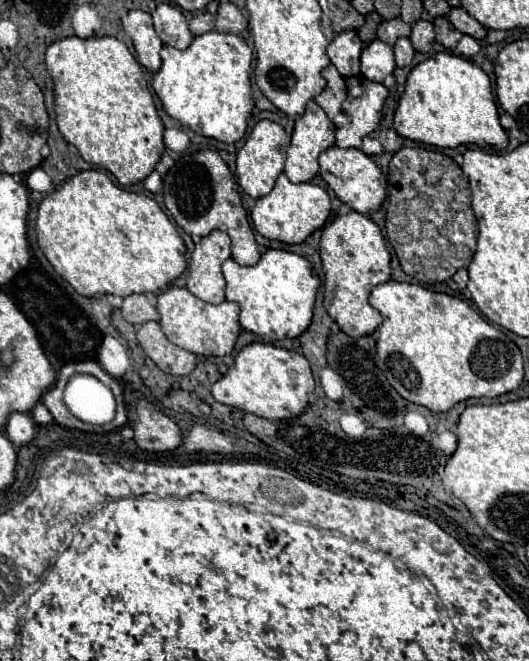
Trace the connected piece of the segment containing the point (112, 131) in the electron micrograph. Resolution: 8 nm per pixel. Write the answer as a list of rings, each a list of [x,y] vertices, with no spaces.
[[[70,36],[48,46],[46,68],[54,80],[54,110],[62,136],[78,148],[86,162],[110,170],[122,186],[142,182],[154,170],[164,152],[164,124],[156,112],[154,98],[142,74],[142,66],[130,54],[126,44],[114,36],[88,40]]]

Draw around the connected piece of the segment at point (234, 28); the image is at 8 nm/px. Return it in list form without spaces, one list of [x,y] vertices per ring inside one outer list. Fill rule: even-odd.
[[[222,2],[218,6],[216,16],[216,32],[230,32],[230,34],[242,34],[248,28],[248,20],[242,16],[242,12],[232,2]]]

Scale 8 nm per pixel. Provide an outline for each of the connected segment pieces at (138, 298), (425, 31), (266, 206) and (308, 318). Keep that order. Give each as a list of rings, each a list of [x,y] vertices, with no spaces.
[[[146,294],[126,296],[120,310],[122,310],[124,320],[128,320],[130,324],[144,324],[148,320],[158,320],[160,318],[156,306],[150,302],[150,298]]]
[[[418,20],[416,24],[412,24],[410,42],[418,52],[422,52],[422,54],[430,52],[434,48],[434,26],[432,26],[432,22]]]
[[[284,174],[278,176],[274,190],[268,196],[262,196],[256,200],[250,218],[258,234],[270,240],[286,242],[286,244],[300,244],[304,242],[314,230],[322,228],[328,220],[331,211],[331,198],[320,186],[302,182],[302,184],[292,184]]]
[[[266,250],[258,264],[254,266],[240,266],[232,258],[222,264],[222,272],[226,278],[226,300],[236,302],[240,308],[239,322],[244,330],[250,330],[266,340],[284,340],[300,336],[312,322],[312,308],[316,300],[316,292],[320,286],[318,276],[314,274],[308,260],[298,254],[286,250]]]

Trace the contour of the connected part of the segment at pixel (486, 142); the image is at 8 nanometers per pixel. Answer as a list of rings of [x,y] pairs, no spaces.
[[[438,52],[412,68],[394,112],[394,130],[402,138],[438,148],[476,144],[502,150],[508,146],[508,134],[498,122],[498,106],[494,102],[490,78],[470,60],[448,52]]]

